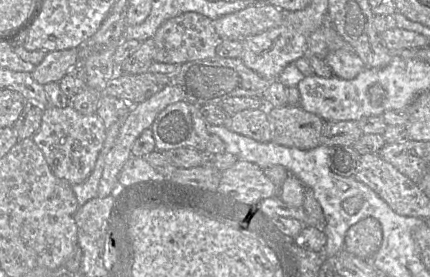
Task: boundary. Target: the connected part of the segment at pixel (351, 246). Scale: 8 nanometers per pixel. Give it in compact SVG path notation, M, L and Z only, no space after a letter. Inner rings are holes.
M366 217L352 225L345 235L345 250L355 256L372 261L382 244L382 227L373 217Z

